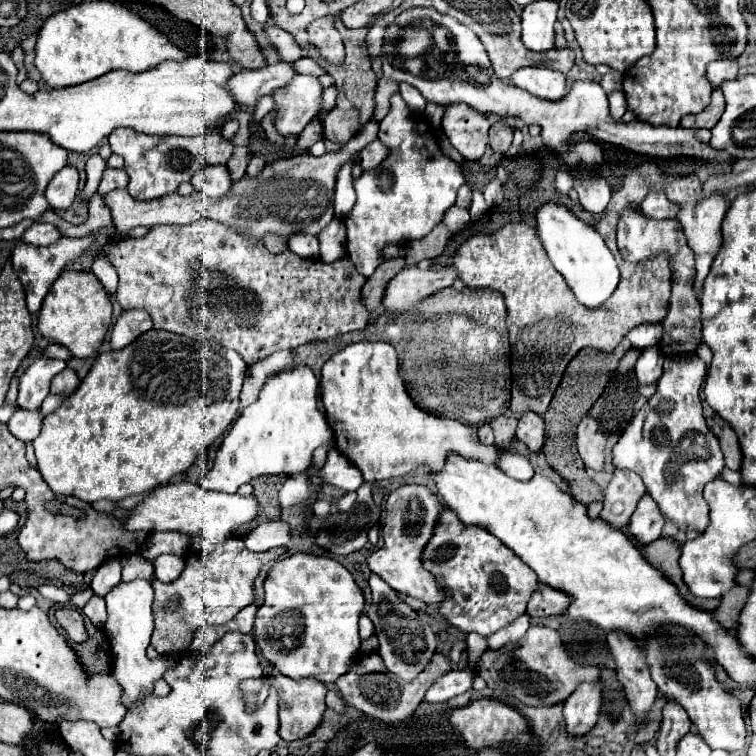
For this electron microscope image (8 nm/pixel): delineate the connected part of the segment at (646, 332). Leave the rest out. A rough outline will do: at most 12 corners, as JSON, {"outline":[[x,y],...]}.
{"outline":[[642,324],[630,330],[628,340],[644,350],[658,346],[660,324]]}

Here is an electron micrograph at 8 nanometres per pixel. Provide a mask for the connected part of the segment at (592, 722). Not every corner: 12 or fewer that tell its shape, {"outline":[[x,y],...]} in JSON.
{"outline":[[580,684],[564,700],[566,732],[586,736],[598,722],[602,684]]}

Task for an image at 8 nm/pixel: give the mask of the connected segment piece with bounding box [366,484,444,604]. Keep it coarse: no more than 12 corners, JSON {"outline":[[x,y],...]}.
{"outline":[[406,484],[386,500],[368,568],[398,594],[440,604],[420,566],[442,504]]}

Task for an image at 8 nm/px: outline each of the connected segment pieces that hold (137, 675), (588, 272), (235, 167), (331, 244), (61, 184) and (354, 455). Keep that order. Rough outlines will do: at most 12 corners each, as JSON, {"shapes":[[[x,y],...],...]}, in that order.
{"shapes":[[[150,580],[106,596],[106,636],[124,704],[136,706],[174,655],[146,658]],[[544,204],[536,230],[578,302],[600,308],[620,272],[596,228]],[[236,148],[226,162],[232,182],[246,174],[252,154],[248,148]],[[339,217],[318,234],[322,260],[346,254],[346,228]],[[64,166],[48,184],[54,210],[70,208],[78,190],[76,166]],[[386,342],[322,368],[336,448],[366,482],[448,454],[522,482],[526,456],[412,406]]]}

